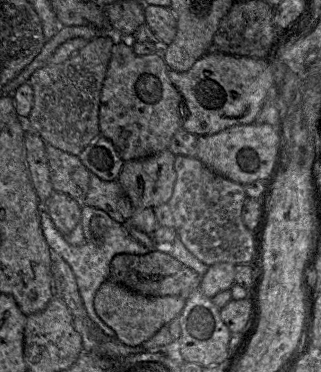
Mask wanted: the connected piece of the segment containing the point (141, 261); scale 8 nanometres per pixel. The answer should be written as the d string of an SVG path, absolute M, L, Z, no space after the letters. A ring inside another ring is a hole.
M158 248L145 255L128 253L116 255L110 264L108 278L144 296L179 296L185 300L195 290L199 290L201 279L202 276L175 259L166 248Z

